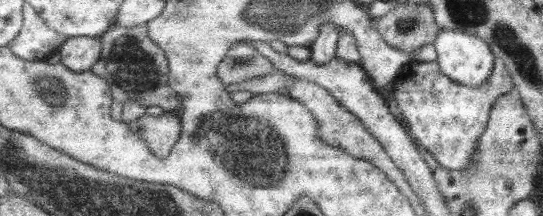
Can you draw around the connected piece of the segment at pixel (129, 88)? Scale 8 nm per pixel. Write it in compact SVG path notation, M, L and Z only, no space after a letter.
M113 24L98 39L102 50L93 74L107 81L113 101L122 104L133 101L144 107L160 106L164 111L178 112L180 102L177 93L170 87L167 57L161 47L150 39L146 24L133 28Z

